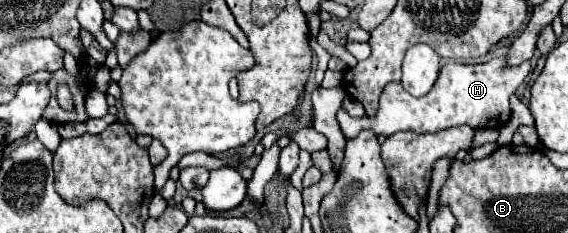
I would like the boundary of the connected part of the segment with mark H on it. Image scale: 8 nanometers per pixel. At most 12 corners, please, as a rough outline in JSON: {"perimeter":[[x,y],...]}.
{"perimeter":[[508,55],[448,63],[432,91],[386,85],[374,117],[336,117],[346,139],[362,129],[438,133],[502,129],[530,61]]}

